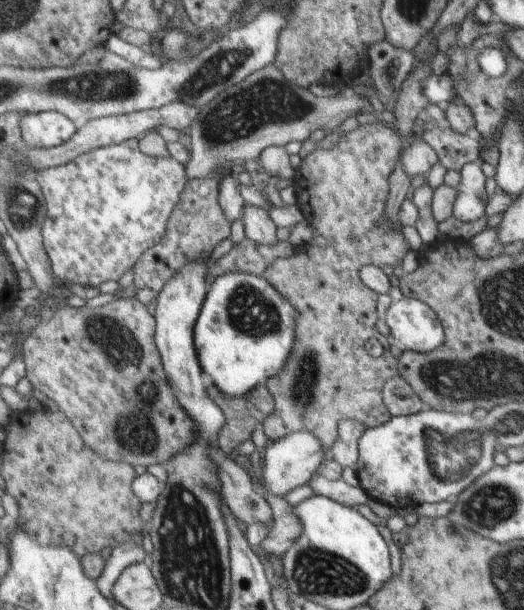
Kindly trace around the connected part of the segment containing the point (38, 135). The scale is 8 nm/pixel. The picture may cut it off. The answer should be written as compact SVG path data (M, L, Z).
M59 111L29 113L21 121L23 144L33 147L64 145L78 131L68 116Z

